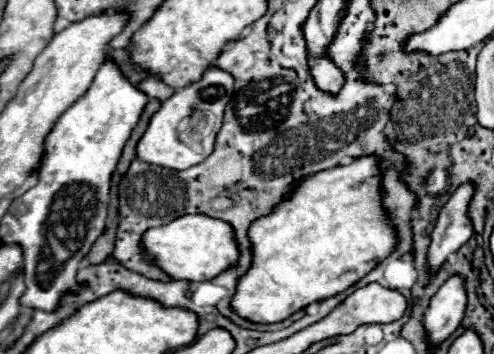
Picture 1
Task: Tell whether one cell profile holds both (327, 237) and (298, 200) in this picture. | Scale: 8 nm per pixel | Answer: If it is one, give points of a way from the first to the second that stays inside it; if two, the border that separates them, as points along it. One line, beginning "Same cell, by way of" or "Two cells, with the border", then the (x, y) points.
Same cell, by way of (313, 218)

